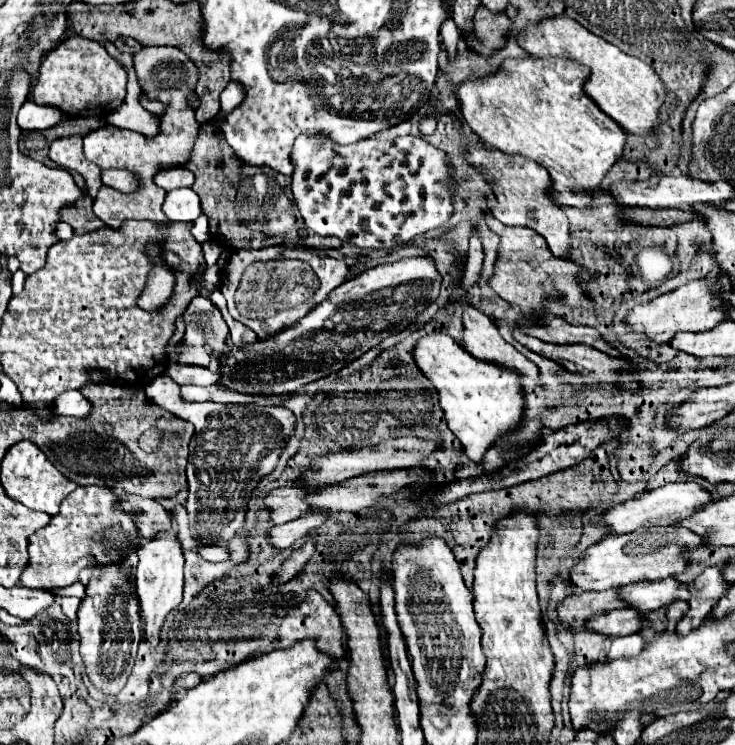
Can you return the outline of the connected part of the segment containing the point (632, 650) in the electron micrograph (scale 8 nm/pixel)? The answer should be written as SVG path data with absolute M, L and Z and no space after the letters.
M640 633L628 635L628 637L614 637L612 639L612 647L608 651L608 659L612 657L636 657L640 653L640 649L644 649L642 637Z

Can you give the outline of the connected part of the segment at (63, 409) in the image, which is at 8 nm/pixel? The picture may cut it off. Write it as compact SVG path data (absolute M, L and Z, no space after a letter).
M68 391L56 397L54 407L58 407L58 413L62 415L74 415L74 417L88 417L92 413L90 401L80 391Z

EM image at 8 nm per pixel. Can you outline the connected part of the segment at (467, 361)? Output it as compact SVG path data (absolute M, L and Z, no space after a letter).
M438 331L418 341L414 347L414 361L420 371L432 379L440 393L440 405L446 413L444 419L472 461L480 463L496 441L520 429L526 411L526 395L518 373L472 357L452 337Z

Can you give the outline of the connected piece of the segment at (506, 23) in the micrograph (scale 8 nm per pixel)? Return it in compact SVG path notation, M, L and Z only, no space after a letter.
M480 5L474 15L474 35L466 37L466 45L484 57L490 57L494 51L506 45L506 33L510 27L512 21L504 13L492 13Z

